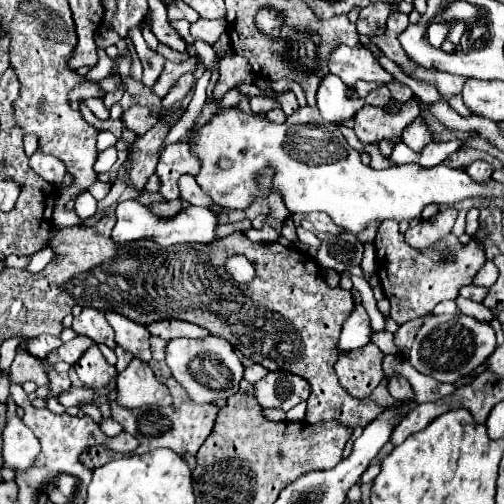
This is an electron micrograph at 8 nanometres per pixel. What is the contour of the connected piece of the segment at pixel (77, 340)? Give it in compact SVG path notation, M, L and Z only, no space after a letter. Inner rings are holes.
M75 336L73 340L63 342L57 350L49 352L49 354L47 354L47 362L49 362L51 366L57 364L59 360L61 360L61 362L67 362L67 364L75 364L77 358L81 358L81 354L83 354L89 346L93 346L93 340L89 340L89 338L85 338L85 336Z

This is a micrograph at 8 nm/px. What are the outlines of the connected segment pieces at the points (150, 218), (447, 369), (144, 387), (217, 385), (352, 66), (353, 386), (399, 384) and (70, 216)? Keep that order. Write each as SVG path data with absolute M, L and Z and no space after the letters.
M127 200L119 202L117 206L117 218L123 220L123 225L117 225L117 233L112 233L111 238L118 243L129 244L137 240L151 240L157 246L173 246L173 244L209 244L215 236L217 228L217 218L211 210L199 208L199 206L189 206L181 212L177 212L173 218L161 218L153 212L149 212L147 206L139 204L137 200Z
M429 314L423 320L421 330L417 332L417 338L409 352L409 364L419 370L421 374L427 374L439 382L453 384L457 378L473 372L477 366L493 354L497 342L495 342L495 330L491 324L481 324L471 316L459 314Z
M133 358L129 366L117 376L117 402L125 408L139 406L169 406L169 390L155 378L147 362Z
M207 336L199 340L175 338L167 344L167 366L175 380L187 390L189 398L197 404L209 404L217 398L227 400L239 390L243 378L243 364L239 362L233 346L217 336Z
M337 46L337 50L329 54L329 72L337 74L345 82L345 86L355 86L357 80L383 82L383 84L395 80L387 70L381 68L373 52L363 46L357 48Z
M367 344L359 350L351 350L337 360L335 370L341 386L353 396L369 396L371 390L381 382L383 352L375 344Z
M401 376L389 378L389 392L391 392L391 396L397 402L413 402L415 400L415 394L413 394L411 384L405 378L401 378Z
M61 206L61 208L57 208L57 210L55 210L53 220L55 220L55 226L59 226L59 228L73 226L73 224L85 224L83 220L79 220L79 218L77 218L77 212L75 212L75 210L67 210L65 206Z

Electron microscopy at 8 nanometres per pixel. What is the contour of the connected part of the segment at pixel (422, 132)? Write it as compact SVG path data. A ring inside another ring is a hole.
M415 118L405 130L403 130L403 142L415 150L415 152L421 152L425 144L433 142L431 138L431 132L429 132L429 126L425 124L423 118Z

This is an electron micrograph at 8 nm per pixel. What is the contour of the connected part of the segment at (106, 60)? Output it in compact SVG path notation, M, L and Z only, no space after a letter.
M103 48L98 49L97 55L99 57L97 66L95 66L95 68L91 68L91 70L85 74L85 80L87 80L87 82L99 82L99 80L107 78L107 76L109 76L109 72L111 72L113 60L105 54L105 50Z

